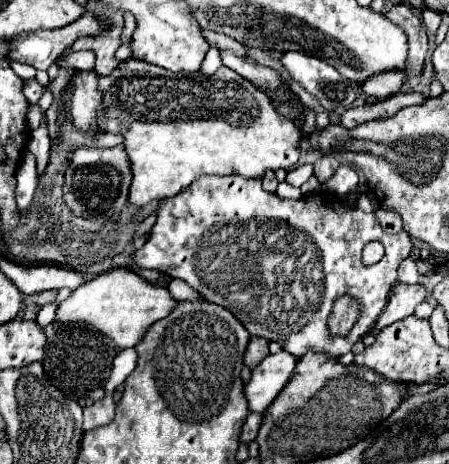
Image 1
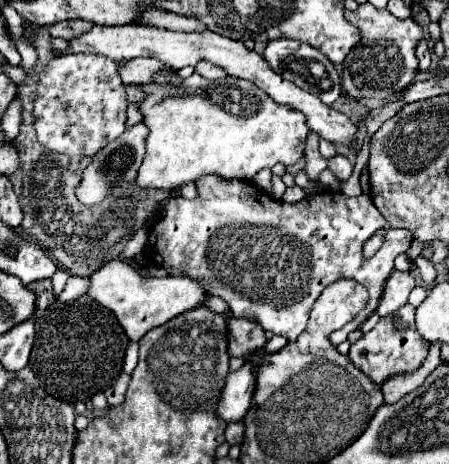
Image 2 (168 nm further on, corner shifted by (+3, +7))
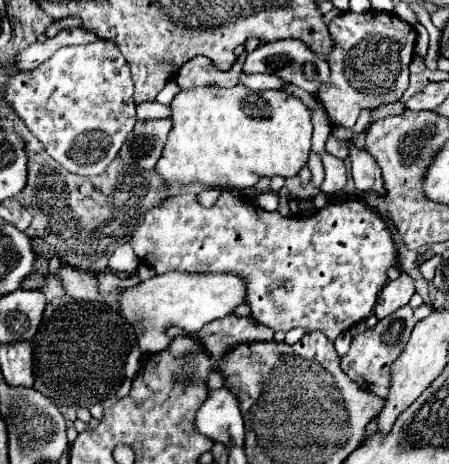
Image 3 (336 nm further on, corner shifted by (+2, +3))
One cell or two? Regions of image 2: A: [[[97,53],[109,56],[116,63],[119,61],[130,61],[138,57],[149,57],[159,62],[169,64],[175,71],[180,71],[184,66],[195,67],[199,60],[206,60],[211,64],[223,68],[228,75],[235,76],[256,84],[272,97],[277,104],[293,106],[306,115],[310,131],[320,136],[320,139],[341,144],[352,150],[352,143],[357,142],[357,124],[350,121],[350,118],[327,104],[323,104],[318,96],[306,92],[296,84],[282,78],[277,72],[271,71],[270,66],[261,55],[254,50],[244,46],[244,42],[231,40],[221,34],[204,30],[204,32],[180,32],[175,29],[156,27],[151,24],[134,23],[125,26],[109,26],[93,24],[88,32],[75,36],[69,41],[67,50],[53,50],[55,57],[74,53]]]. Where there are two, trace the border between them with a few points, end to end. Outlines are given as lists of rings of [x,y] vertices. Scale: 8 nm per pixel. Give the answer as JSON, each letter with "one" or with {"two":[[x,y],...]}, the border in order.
{"A":"one"}

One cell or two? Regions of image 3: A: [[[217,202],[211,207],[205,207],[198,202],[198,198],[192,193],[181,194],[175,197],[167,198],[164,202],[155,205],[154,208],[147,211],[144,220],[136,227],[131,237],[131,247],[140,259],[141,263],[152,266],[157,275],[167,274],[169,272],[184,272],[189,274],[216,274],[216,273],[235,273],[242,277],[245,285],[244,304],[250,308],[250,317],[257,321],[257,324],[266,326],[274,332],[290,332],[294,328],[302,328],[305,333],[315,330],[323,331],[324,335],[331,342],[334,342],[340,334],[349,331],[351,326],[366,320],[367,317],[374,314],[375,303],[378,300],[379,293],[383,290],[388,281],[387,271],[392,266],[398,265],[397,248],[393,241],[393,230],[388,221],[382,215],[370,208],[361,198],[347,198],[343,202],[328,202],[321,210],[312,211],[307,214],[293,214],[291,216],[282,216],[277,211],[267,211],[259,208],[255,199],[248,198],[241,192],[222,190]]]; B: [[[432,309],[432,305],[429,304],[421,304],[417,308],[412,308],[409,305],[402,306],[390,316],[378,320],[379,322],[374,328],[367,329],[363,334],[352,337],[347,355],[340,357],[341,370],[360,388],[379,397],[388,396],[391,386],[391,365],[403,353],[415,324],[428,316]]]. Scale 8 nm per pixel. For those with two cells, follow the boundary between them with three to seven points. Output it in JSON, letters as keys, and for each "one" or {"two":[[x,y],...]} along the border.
{"A":"one","B":"one"}

